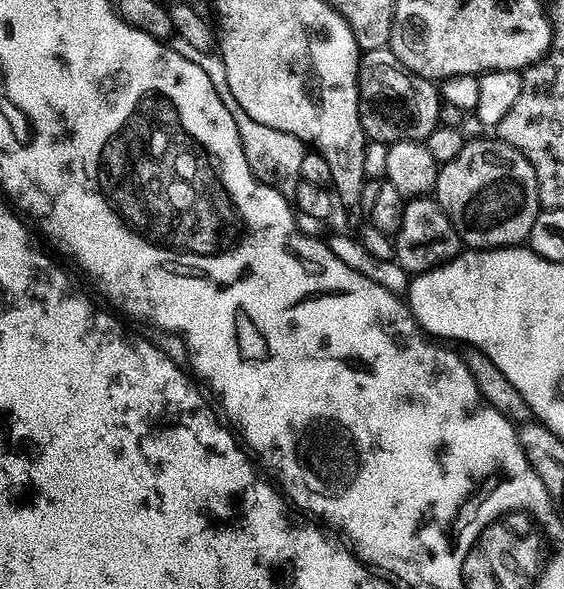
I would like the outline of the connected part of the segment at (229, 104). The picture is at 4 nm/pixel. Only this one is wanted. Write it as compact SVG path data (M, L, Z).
M178 36L172 39L171 47L177 54L199 66L207 78L210 79L215 94L218 94L219 98L222 99L223 106L226 107L233 120L235 120L240 144L243 146L244 157L247 158L248 165L251 166L251 170L256 174L258 180L263 181L265 184L279 186L282 185L281 182L285 182L291 177L291 179L294 179L301 171L302 160L307 151L302 140L295 138L294 135L285 134L281 130L274 130L271 126L265 126L257 122L243 110L239 102L236 101L231 86L228 85L226 66L223 65L222 58L218 53L198 50L191 42L187 42L186 39Z

